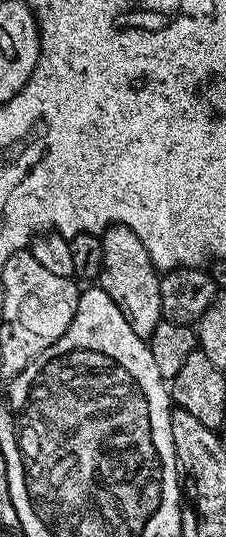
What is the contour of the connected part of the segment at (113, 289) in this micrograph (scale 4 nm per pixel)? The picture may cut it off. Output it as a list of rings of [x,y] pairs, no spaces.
[[[110,225],[100,234],[103,243],[103,267],[99,278],[99,287],[115,299],[115,307],[123,311],[123,319],[131,323],[131,331],[135,335],[148,339],[161,320],[161,300],[159,287],[161,277],[159,271],[151,263],[151,255],[147,255],[147,247],[143,247],[139,235],[126,225]]]

